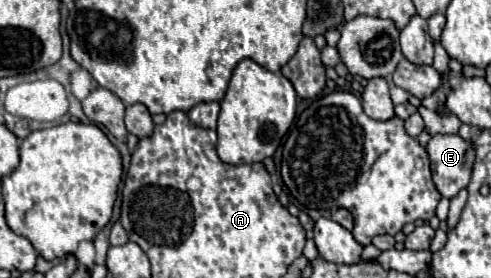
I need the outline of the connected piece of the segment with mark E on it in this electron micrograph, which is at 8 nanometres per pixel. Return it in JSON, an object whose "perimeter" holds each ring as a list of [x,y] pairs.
{"perimeter":[[[434,135],[426,151],[430,157],[432,181],[438,193],[452,199],[470,183],[474,165],[472,143],[464,141],[460,135]]]}

